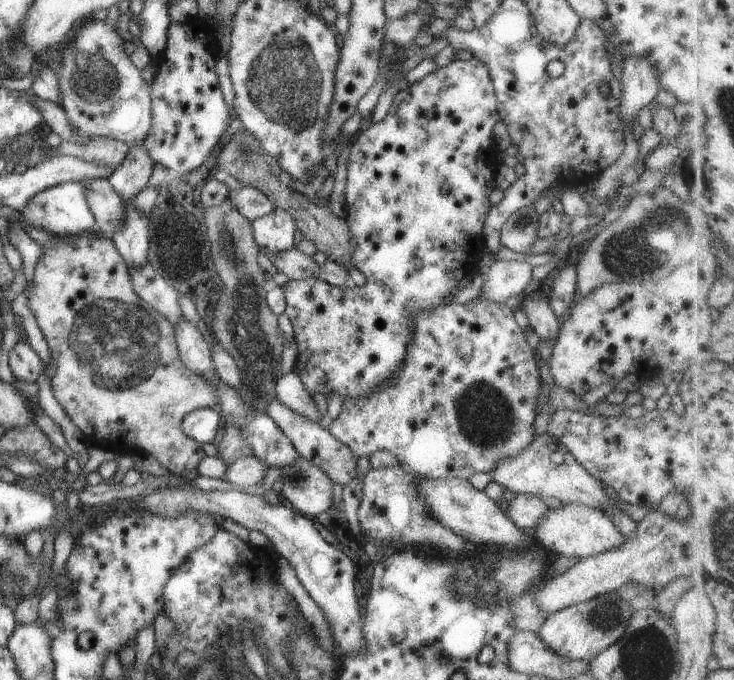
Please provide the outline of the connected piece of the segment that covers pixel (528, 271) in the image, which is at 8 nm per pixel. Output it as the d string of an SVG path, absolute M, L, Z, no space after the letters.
M498 260L490 266L479 299L490 302L505 301L509 296L521 295L532 285L532 268L525 261Z

